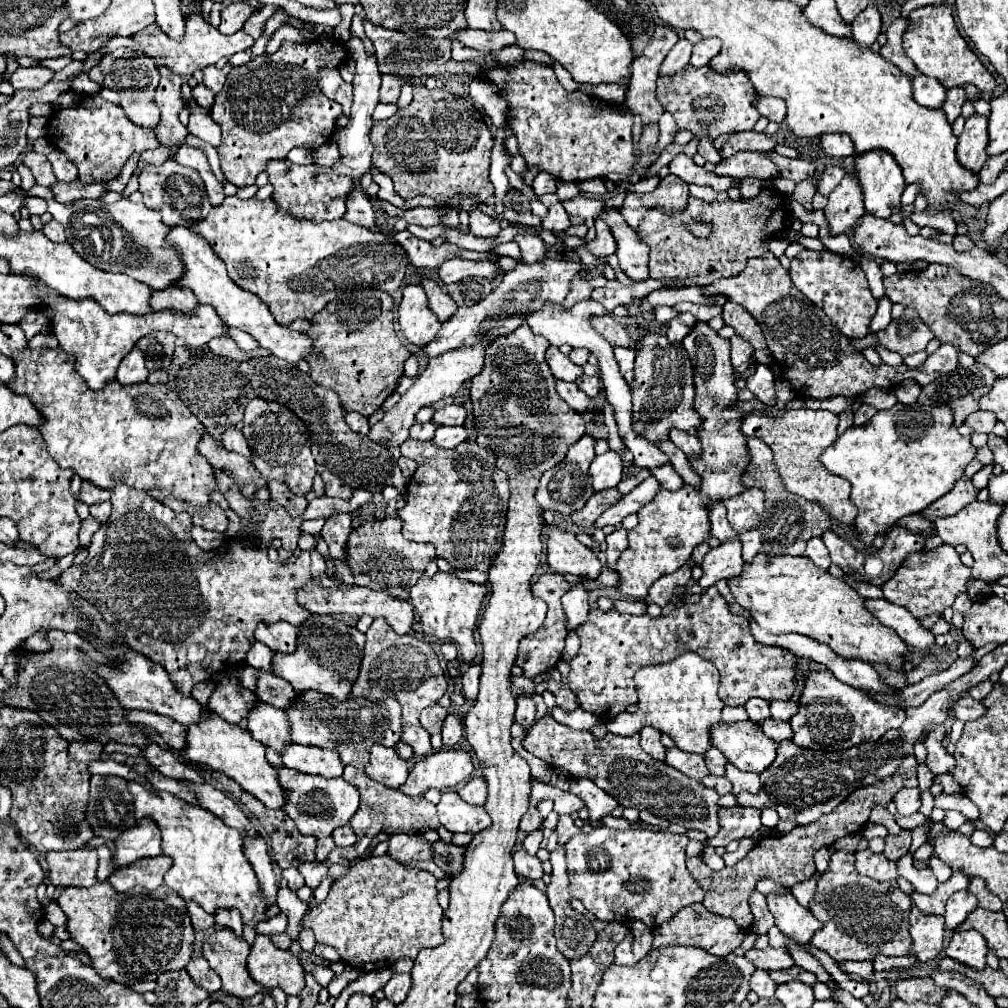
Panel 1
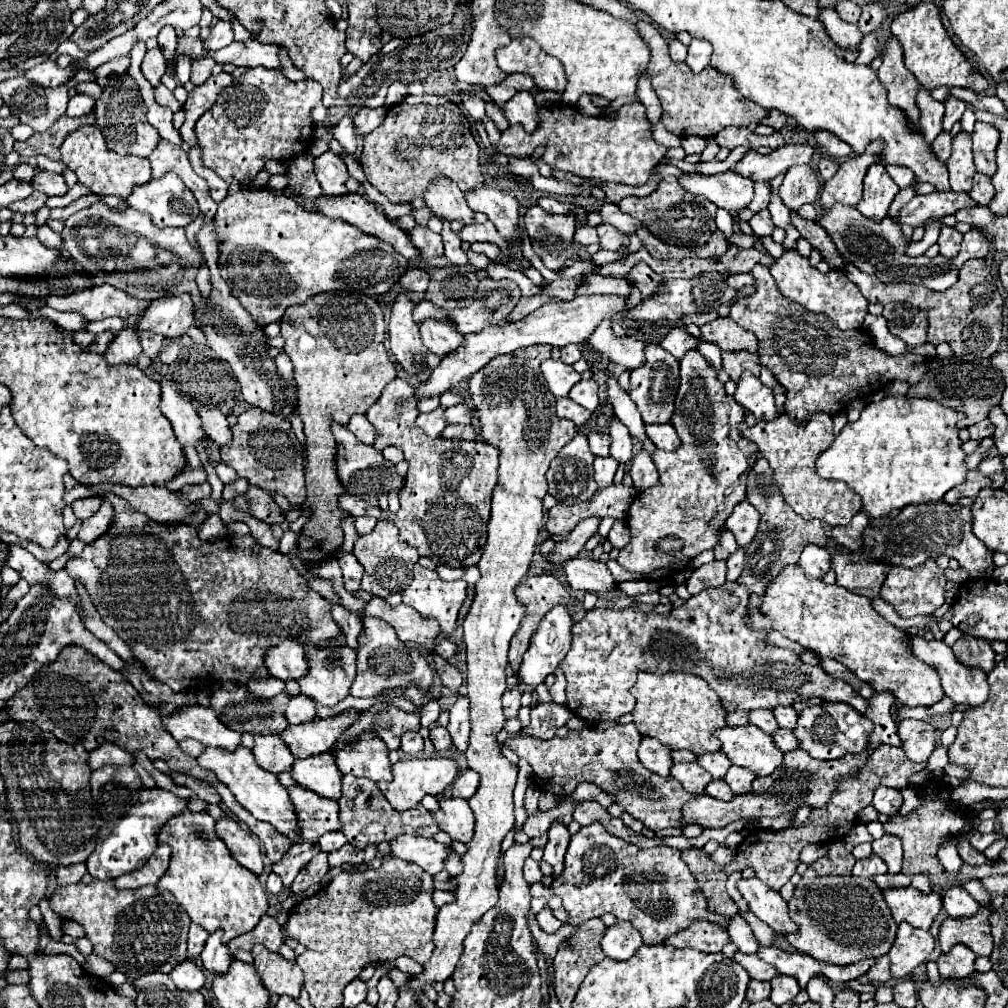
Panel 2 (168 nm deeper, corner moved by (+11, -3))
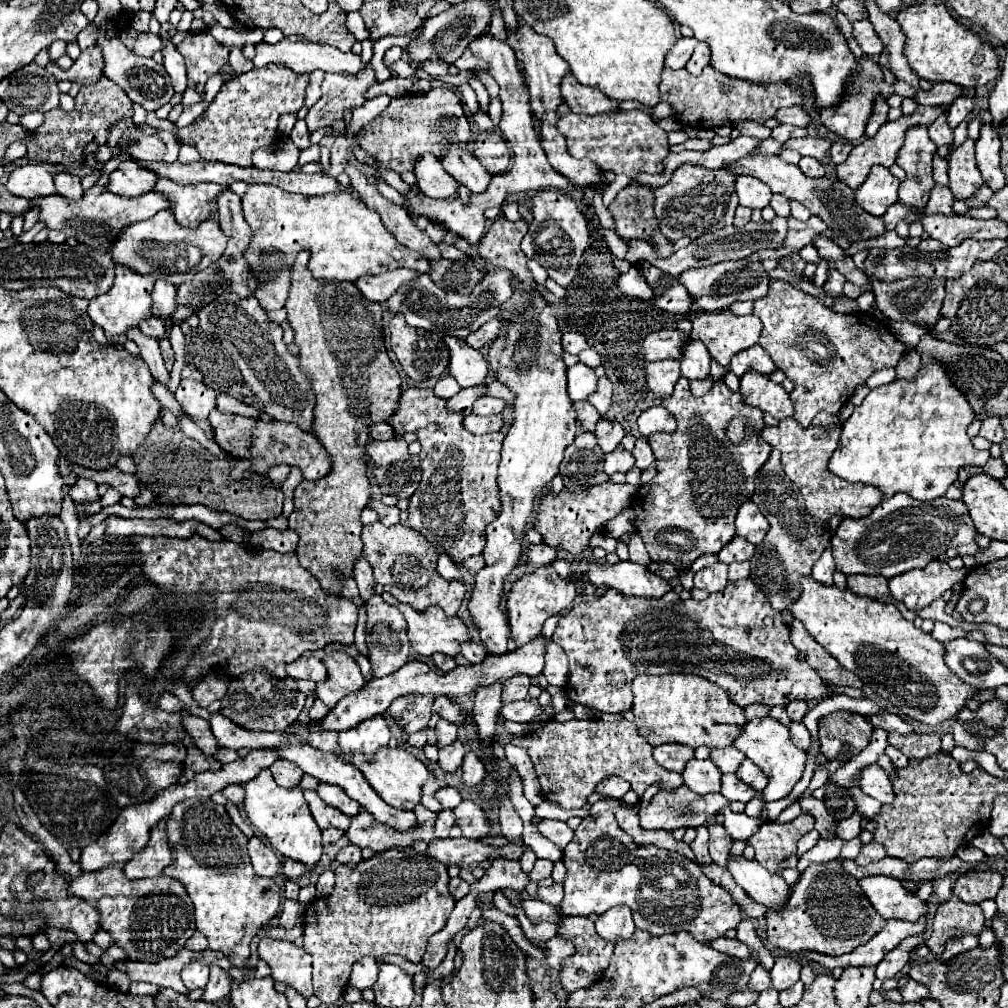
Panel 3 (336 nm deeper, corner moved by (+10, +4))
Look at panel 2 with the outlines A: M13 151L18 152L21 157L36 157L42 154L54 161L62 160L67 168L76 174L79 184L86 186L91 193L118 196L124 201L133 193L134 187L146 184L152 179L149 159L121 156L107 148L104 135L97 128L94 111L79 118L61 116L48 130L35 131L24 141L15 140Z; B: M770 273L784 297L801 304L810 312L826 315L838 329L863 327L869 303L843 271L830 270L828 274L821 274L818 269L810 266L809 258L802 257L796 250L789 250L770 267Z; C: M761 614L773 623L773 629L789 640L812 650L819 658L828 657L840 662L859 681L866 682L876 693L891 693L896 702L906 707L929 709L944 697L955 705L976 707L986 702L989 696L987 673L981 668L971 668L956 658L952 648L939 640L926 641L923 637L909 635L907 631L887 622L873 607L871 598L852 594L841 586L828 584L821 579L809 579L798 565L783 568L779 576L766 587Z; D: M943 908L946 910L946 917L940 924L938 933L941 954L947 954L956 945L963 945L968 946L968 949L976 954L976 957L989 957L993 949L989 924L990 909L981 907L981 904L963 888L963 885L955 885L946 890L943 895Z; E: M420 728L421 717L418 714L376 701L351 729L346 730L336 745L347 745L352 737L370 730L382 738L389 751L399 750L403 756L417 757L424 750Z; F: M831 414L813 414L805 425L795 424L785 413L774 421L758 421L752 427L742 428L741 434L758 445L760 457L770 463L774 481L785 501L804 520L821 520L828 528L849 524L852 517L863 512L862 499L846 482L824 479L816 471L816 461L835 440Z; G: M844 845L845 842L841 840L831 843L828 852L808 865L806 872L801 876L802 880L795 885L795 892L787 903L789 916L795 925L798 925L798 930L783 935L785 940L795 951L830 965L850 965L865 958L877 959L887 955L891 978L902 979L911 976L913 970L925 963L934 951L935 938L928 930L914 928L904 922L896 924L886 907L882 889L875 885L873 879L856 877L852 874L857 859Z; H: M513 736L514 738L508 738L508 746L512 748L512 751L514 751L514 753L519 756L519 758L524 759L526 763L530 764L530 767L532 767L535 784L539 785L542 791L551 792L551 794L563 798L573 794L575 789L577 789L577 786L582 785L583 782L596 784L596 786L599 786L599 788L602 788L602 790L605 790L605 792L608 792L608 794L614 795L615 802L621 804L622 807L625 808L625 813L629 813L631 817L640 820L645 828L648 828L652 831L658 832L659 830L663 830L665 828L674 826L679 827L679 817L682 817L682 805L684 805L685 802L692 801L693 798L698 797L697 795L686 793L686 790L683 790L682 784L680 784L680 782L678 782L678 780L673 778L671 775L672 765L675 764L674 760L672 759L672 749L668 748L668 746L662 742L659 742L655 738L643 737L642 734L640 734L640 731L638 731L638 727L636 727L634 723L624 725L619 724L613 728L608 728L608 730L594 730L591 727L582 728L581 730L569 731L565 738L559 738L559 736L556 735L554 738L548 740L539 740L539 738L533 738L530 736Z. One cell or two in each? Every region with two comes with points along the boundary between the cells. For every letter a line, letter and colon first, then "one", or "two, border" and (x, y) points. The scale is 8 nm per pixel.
A: two, border (96, 127), (84, 125), (70, 133), (63, 140), (59, 148), (61, 159)
B: one
C: two, border (911, 635), (912, 652), (919, 659), (930, 665), (939, 675), (940, 687), (945, 696)
D: two, border (981, 907), (968, 916), (946, 916)
E: two, border (418, 732), (407, 731), (400, 738), (399, 749)
F: one
G: two, border (899, 924), (893, 939), (887, 954)
H: two, border (643, 737), (637, 750), (639, 761), (659, 775), (671, 775)

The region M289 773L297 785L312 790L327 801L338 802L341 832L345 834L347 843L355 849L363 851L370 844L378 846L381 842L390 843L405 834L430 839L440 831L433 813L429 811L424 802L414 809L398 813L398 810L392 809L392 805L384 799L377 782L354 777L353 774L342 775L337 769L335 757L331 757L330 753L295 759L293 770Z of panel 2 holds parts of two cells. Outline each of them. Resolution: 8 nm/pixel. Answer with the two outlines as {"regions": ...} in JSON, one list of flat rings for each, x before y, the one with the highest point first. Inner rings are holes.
{"regions":[[[330,753,295,759,293,770,289,773,297,785,312,790,319,797,327,801,341,801,343,775]],[[353,774,342,776,342,797,338,805,342,824,341,832,345,834,347,843,362,851,370,844,378,846,381,842,390,843,405,834,430,839,440,831,433,813,429,811,424,802,414,809,398,813,398,810,392,809,392,805,384,799,377,782,354,777]]]}

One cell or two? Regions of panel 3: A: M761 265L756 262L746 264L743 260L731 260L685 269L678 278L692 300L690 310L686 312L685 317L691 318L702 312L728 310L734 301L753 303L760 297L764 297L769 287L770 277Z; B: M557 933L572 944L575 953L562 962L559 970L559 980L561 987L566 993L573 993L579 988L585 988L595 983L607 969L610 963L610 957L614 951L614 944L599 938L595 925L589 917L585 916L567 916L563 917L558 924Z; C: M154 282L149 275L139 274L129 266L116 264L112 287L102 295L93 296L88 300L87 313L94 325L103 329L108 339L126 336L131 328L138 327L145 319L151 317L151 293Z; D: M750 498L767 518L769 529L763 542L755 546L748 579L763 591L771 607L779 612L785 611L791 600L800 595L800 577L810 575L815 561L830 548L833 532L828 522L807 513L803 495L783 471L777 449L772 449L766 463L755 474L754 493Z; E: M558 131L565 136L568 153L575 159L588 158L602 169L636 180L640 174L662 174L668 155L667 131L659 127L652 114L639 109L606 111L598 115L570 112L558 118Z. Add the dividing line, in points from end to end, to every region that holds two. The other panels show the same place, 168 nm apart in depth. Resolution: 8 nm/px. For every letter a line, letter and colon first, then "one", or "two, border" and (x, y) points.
A: one
B: one
C: one
D: one
E: one

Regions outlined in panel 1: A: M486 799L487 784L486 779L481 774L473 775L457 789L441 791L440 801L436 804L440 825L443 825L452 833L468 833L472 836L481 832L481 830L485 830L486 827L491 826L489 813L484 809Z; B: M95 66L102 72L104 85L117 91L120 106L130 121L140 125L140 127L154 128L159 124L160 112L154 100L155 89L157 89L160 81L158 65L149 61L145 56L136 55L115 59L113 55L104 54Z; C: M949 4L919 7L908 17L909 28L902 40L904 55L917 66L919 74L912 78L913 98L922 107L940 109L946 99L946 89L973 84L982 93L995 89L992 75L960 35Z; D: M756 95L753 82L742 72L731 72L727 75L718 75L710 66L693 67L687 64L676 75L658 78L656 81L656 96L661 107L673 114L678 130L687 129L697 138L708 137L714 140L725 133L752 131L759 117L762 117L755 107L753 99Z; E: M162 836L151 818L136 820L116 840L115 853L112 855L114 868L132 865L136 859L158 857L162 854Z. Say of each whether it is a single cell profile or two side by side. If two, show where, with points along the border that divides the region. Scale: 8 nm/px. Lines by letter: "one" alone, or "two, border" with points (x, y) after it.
A: two, border (457, 789), (457, 794), (470, 805), (483, 806)
B: one
C: two, border (919, 73), (933, 76), (946, 88)
D: one
E: one

